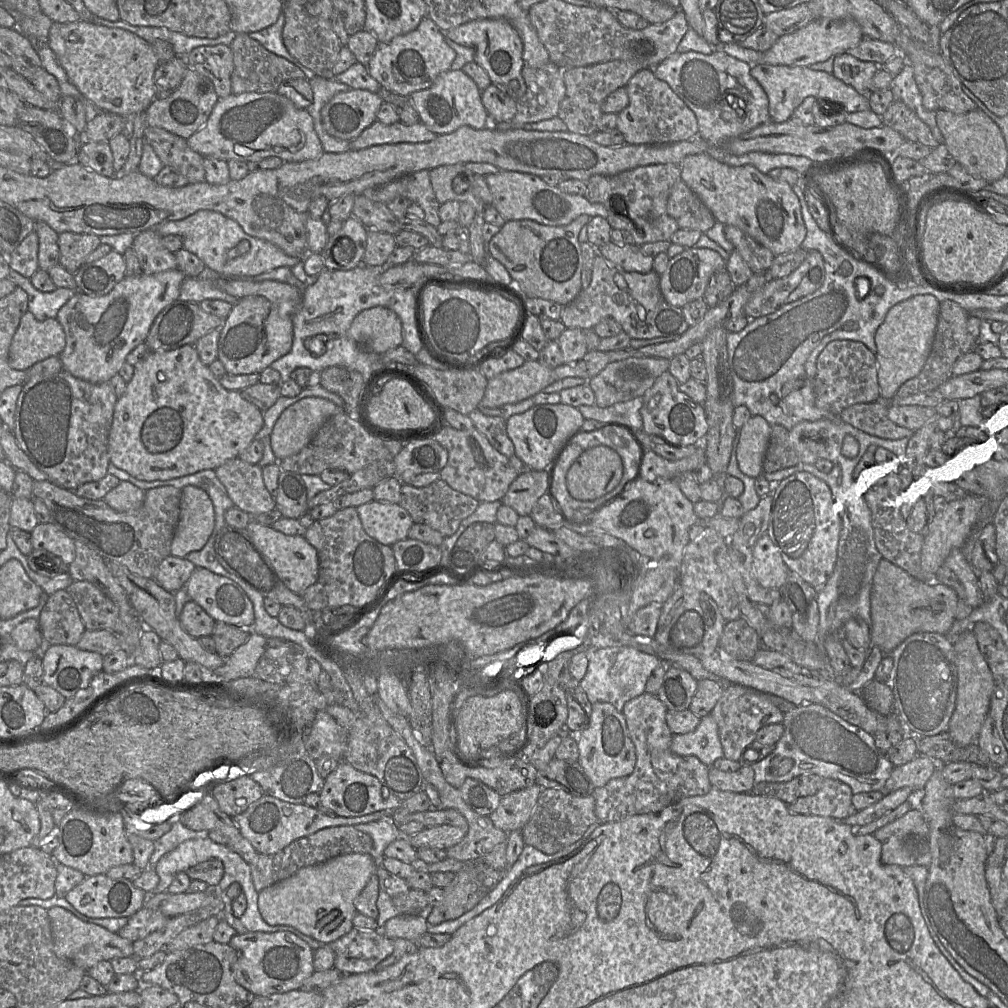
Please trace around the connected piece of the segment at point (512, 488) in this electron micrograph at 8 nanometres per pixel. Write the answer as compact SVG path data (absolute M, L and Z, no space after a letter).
M531 470L519 474L511 483L501 503L514 509L520 516L530 516L538 499L548 491L547 470Z

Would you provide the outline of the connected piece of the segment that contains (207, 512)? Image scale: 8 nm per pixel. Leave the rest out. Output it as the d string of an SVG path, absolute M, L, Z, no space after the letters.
M187 485L181 490L179 521L171 543L170 553L185 558L190 552L201 550L214 527L214 506L201 488Z

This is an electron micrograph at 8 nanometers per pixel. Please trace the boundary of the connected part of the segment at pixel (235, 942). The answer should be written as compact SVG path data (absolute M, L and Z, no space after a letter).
M287 930L236 934L229 945L236 951L236 961L232 965L234 979L255 996L299 989L314 972L314 950L307 942Z

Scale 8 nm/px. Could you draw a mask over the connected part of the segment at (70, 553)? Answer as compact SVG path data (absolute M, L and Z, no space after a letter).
M39 523L30 535L34 550L44 555L56 555L66 565L70 565L75 559L74 540L52 523Z

